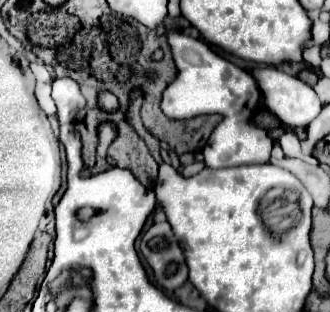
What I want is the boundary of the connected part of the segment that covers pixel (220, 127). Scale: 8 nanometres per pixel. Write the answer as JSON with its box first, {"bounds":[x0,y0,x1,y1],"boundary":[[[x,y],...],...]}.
{"bounds":[161,24,273,168],"boundary":[[[171,24],[165,26],[165,34],[173,52],[177,76],[163,92],[161,110],[174,120],[186,120],[186,114],[190,117],[190,105],[195,106],[195,114],[197,109],[202,109],[223,116],[221,124],[217,124],[217,128],[213,130],[207,141],[207,146],[204,146],[205,166],[225,168],[239,164],[269,162],[273,140],[269,138],[267,130],[251,122],[255,108],[261,102],[261,92],[259,86],[255,84],[255,78],[247,70],[219,56],[205,42],[183,34],[179,28]]]}

